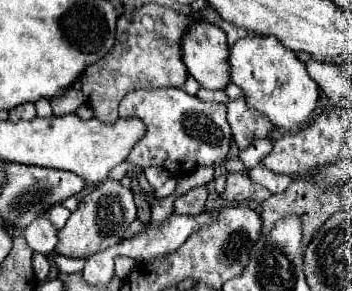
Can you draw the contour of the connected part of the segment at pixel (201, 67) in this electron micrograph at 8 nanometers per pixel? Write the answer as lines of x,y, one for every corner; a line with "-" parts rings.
194,21
180,41
182,61
188,73
204,89
224,89
228,77
228,43
226,33
208,23

